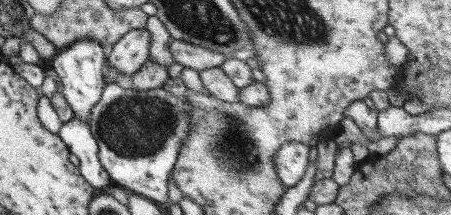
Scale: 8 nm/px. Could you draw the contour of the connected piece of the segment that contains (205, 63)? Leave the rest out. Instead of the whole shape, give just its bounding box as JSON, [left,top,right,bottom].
[167,38,225,73]

